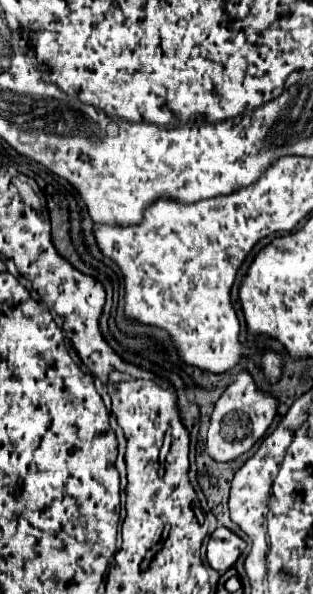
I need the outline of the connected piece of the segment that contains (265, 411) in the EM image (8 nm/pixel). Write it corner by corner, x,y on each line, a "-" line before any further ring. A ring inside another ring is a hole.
242,370
236,380
224,390
220,400
216,402
216,408
212,412
210,420
210,430
208,430
208,444
206,452
216,460
216,462
228,462
238,458
240,454
248,452
270,428
276,408
278,408
278,398
272,396
270,392
264,392
258,388
254,378
250,376
248,370

